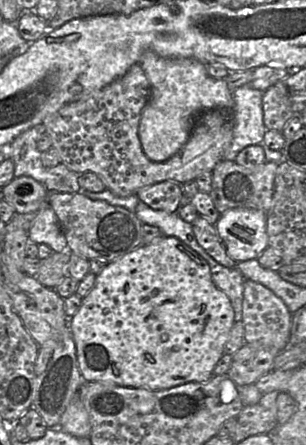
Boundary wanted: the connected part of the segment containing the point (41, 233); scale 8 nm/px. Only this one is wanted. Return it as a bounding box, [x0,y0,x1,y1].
[29,204,68,252]

